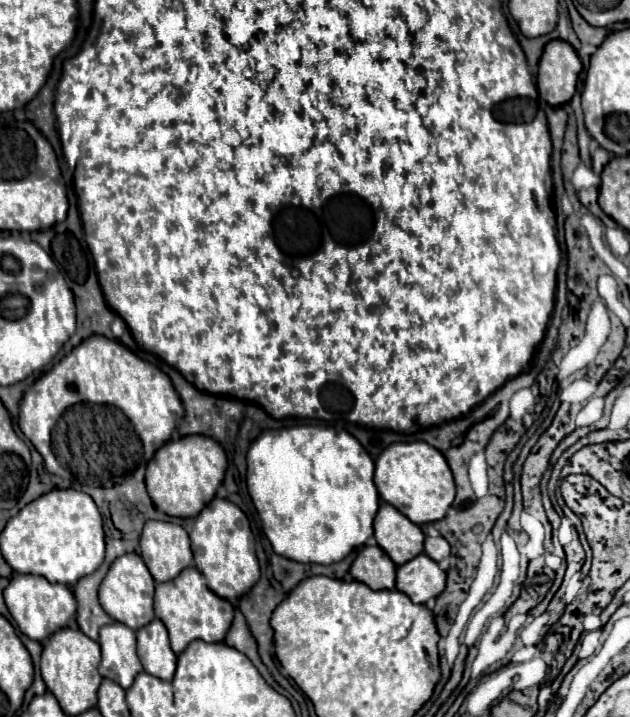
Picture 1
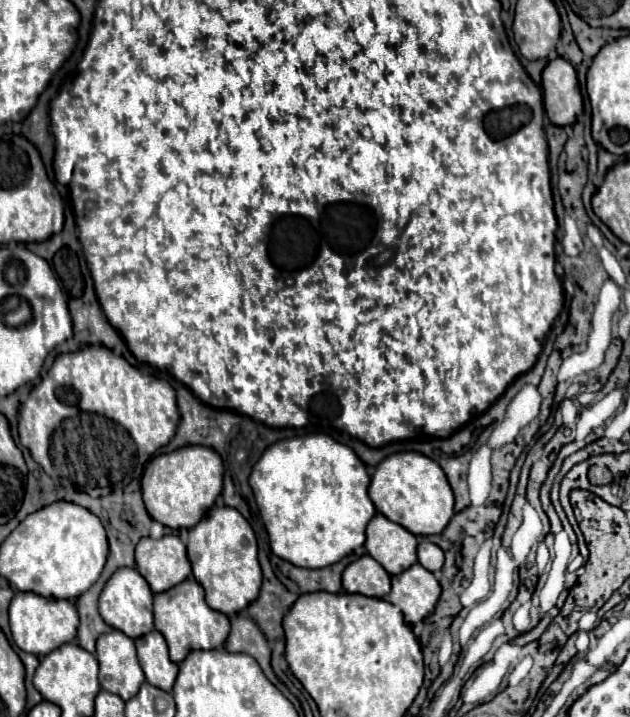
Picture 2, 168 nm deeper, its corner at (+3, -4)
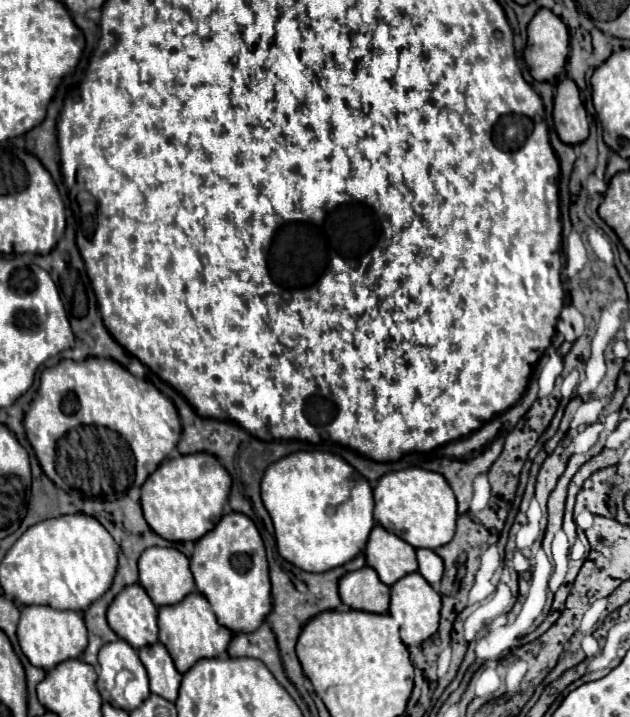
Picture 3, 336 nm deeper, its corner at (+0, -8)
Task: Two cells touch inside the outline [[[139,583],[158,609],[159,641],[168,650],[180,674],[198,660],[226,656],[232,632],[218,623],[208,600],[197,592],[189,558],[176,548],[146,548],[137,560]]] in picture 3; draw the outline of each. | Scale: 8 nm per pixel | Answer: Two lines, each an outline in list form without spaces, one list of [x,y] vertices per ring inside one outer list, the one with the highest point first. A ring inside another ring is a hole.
[[[154,546],[146,548],[137,560],[139,583],[147,592],[156,608],[170,606],[180,602],[196,590],[194,576],[191,572],[189,558],[176,548]]]
[[[195,590],[170,606],[158,609],[159,641],[168,650],[180,674],[192,668],[198,660],[226,656],[232,632],[218,623],[208,600]]]

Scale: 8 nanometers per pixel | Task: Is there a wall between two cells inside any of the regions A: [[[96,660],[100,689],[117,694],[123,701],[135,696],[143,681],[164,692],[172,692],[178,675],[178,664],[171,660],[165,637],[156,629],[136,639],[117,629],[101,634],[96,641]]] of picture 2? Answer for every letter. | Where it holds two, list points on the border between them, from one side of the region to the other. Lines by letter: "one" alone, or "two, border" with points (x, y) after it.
A: two, border (134, 639), (136, 658), (145, 680)

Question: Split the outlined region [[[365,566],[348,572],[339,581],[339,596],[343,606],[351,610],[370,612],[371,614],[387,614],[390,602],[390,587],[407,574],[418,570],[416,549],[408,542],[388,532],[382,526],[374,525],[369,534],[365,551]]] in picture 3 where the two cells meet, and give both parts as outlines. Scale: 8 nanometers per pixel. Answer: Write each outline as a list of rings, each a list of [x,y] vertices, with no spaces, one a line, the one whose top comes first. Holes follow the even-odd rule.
[[[377,524],[374,525],[369,534],[364,555],[365,565],[372,568],[378,574],[378,578],[388,587],[393,586],[396,581],[404,578],[407,574],[413,574],[418,570],[416,549],[410,546],[408,542],[398,538],[396,534],[388,532],[388,530]]]
[[[364,566],[348,572],[339,581],[339,596],[343,606],[351,610],[387,614],[390,602],[390,587],[378,578],[372,568]]]

